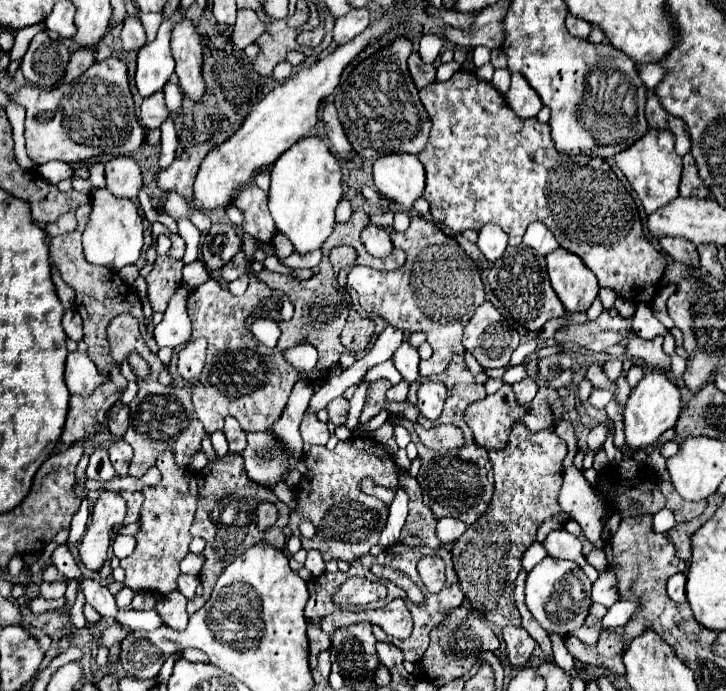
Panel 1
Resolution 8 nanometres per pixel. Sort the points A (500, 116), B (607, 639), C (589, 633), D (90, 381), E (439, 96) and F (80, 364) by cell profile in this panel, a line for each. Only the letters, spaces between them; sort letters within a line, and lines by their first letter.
A E
B
C
D F

